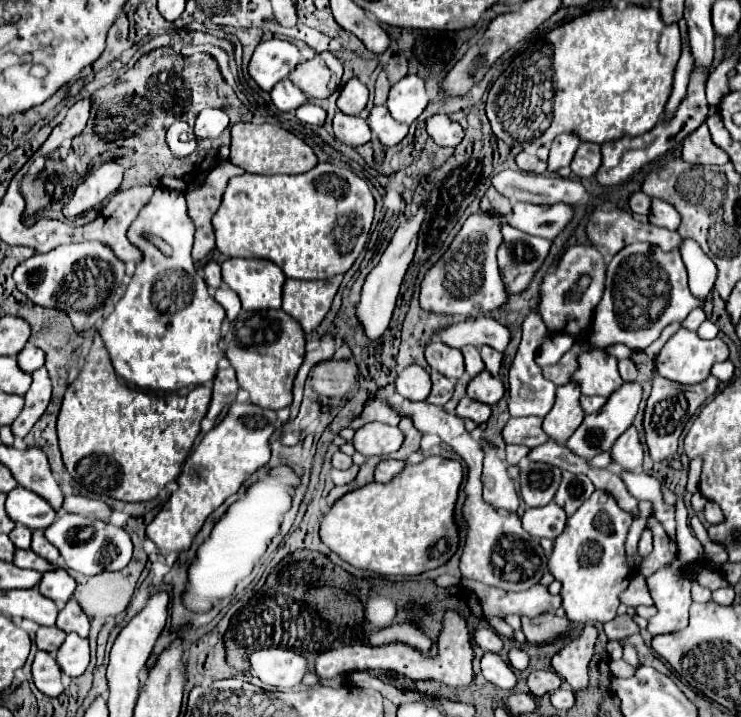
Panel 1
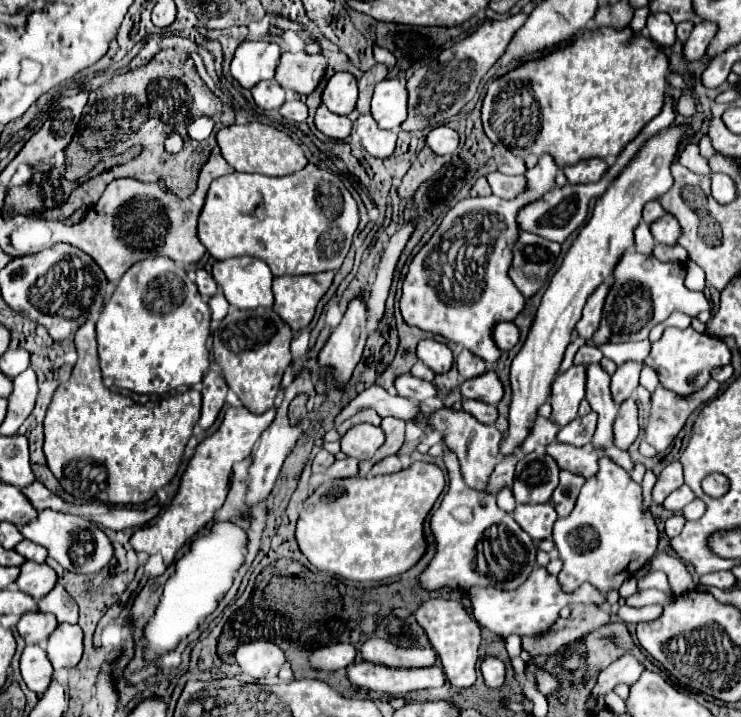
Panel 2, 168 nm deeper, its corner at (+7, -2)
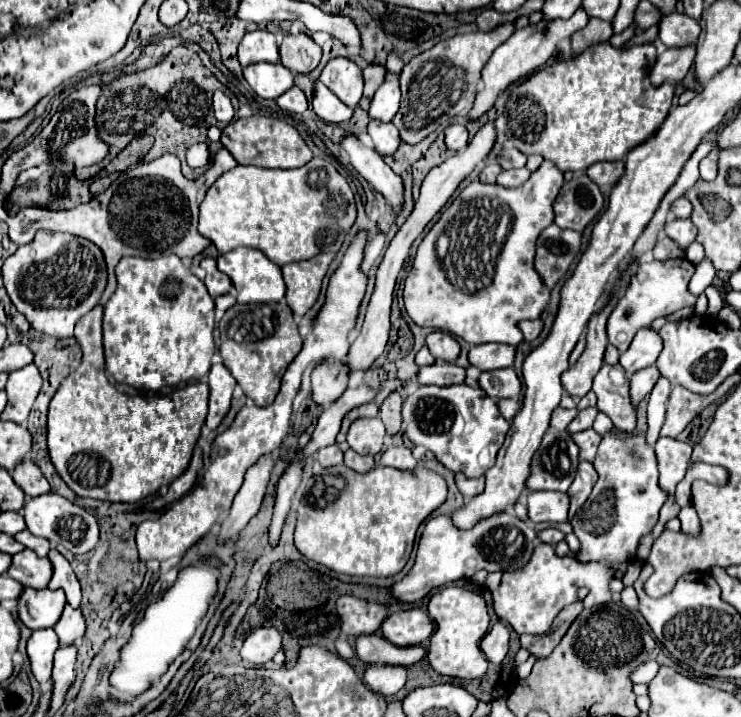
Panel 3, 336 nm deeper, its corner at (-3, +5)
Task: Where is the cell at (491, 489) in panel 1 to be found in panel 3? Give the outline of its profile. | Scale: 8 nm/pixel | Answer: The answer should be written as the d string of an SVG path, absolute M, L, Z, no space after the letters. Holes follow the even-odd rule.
M465 383L447 387L421 385L403 399L401 413L405 435L411 443L423 445L449 471L461 471L467 477L481 477L495 465L497 451L509 431L509 421L499 413L495 399L487 397L481 387L469 387Z

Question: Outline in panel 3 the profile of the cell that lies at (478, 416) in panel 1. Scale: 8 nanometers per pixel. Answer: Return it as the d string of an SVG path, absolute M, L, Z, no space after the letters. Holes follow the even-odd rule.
M501 399L497 405L499 405L501 415L503 415L507 421L513 421L515 413L519 411L519 401L517 401L517 399Z

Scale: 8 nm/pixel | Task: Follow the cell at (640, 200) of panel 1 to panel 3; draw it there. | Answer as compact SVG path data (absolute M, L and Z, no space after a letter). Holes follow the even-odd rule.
M679 197L679 199L671 205L671 217L687 219L687 217L691 217L691 213L693 213L693 205L691 205L685 197Z

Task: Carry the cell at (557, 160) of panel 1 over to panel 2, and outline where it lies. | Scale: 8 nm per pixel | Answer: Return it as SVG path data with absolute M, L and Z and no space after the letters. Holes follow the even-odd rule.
M539 156L537 166L525 172L525 176L529 178L529 188L523 194L519 194L515 200L503 200L499 196L465 198L447 212L437 232L431 236L431 240L419 250L419 254L409 264L409 272L403 282L403 296L399 302L401 314L407 324L417 326L427 332L441 334L455 344L463 344L467 350L471 350L475 356L479 356L487 364L493 364L501 356L499 348L491 340L491 328L495 322L513 320L525 306L525 298L507 276L507 270L511 264L511 248L519 232L515 216L525 204L537 200L553 186L557 170L559 168L553 156Z

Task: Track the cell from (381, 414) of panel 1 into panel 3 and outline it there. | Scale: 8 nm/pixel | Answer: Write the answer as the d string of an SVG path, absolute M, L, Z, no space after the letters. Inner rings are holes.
M365 403L365 405L359 405L359 407L351 409L351 411L347 413L347 417L343 417L341 431L345 433L345 431L347 431L347 427L351 425L351 421L355 421L355 419L359 419L359 417L377 417L377 415L379 415L379 409L377 409L377 405L375 405L375 403Z

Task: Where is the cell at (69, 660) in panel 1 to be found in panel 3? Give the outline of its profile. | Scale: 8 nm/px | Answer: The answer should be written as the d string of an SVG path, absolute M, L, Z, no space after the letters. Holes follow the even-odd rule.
M65 603L63 615L55 623L53 629L55 629L61 645L79 643L81 637L83 637L83 633L85 633L85 619L83 619L83 615L81 615L79 609L71 609L71 605Z

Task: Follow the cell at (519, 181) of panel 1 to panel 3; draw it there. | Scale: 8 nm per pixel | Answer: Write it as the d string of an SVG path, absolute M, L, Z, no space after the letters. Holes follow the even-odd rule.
M511 169L511 171L501 171L497 177L497 183L503 187L519 187L529 179L529 171L527 169Z

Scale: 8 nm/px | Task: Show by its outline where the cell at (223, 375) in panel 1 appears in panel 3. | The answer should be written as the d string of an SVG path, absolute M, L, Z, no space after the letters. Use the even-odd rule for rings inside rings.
M215 361L211 365L207 383L209 383L209 389L211 389L211 395L209 395L209 413L207 413L205 425L213 431L215 427L219 427L223 417L227 415L229 405L231 405L231 393L233 393L233 387L237 383L221 361Z

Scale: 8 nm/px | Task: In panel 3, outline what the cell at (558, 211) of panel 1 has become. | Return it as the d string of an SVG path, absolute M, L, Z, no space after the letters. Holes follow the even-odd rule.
M577 173L559 191L553 205L555 223L563 229L583 231L603 211L603 205L605 199L599 187L585 173Z

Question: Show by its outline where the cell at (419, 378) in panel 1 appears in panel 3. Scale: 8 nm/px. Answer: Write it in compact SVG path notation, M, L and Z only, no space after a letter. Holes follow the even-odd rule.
M433 363L429 367L419 369L421 385L453 385L465 381L465 369L455 363Z

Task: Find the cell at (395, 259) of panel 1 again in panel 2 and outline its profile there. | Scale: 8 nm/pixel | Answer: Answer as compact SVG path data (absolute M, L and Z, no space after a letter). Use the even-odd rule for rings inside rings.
M369 284L367 288L355 296L349 302L349 308L339 322L339 326L329 336L325 348L319 354L319 364L333 368L333 376L339 378L339 384L347 382L353 368L363 356L363 348L369 336L367 330L367 296L369 296Z

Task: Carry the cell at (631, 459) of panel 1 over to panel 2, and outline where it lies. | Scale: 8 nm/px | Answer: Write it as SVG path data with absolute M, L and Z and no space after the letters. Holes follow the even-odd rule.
M633 398L621 404L613 424L613 434L615 434L615 446L621 450L629 450L629 446L637 440L639 422L637 422L637 404Z

